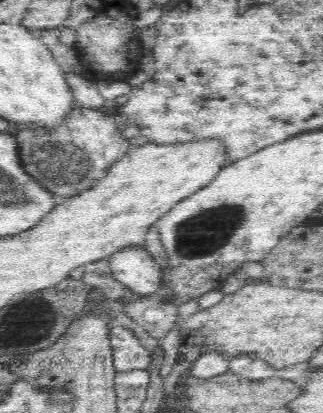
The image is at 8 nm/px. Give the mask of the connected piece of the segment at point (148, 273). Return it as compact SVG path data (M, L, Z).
M123 247L109 256L111 277L123 283L126 288L142 297L156 294L160 289L163 270L142 248Z

